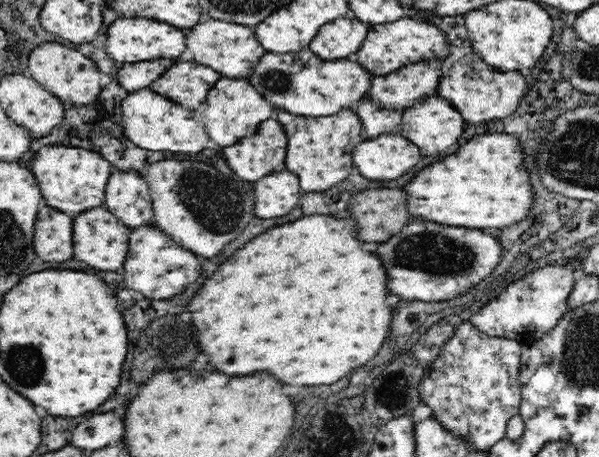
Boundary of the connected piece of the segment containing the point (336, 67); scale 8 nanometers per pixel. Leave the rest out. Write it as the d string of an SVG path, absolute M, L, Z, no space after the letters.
M308 46L298 52L290 52L290 54L272 54L272 52L265 51L257 60L249 76L246 77L249 77L251 86L256 88L274 108L284 108L286 112L294 113L298 116L319 117L333 115L344 109L353 110L357 102L368 95L372 76L352 58L333 61L322 60Z

